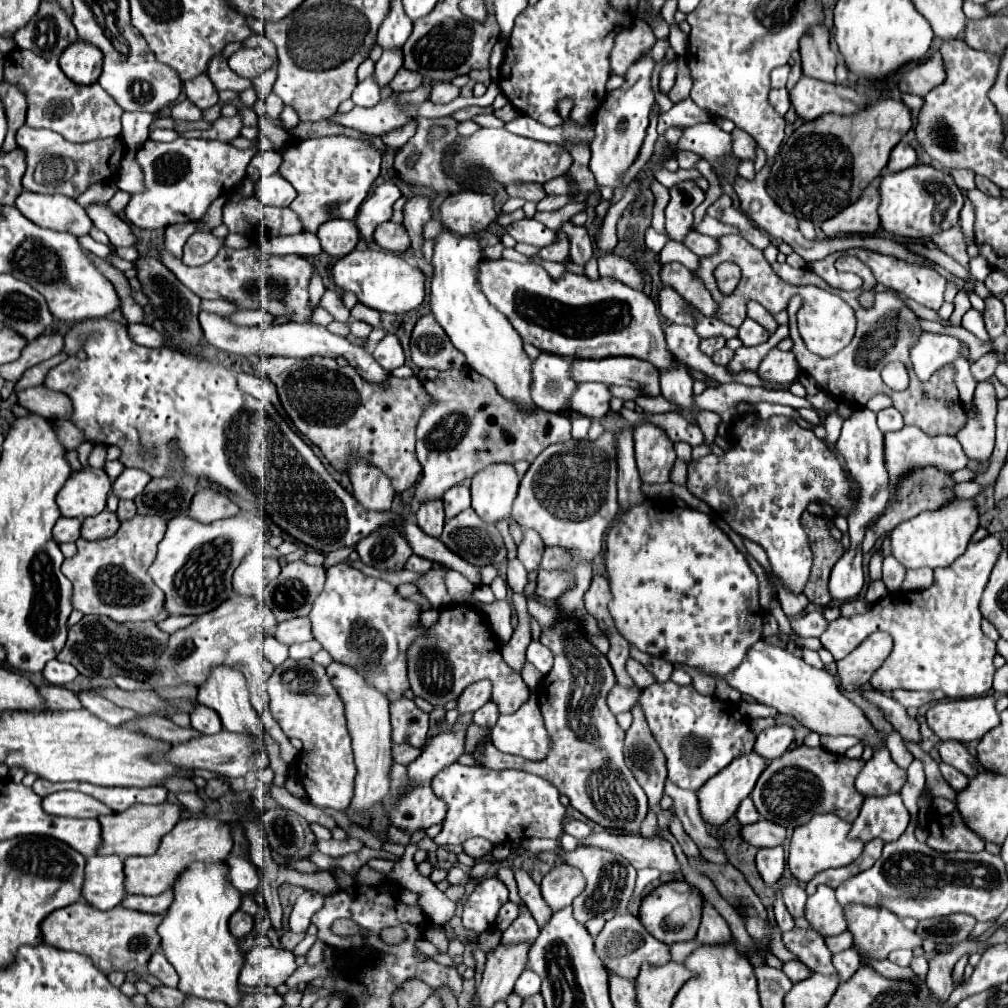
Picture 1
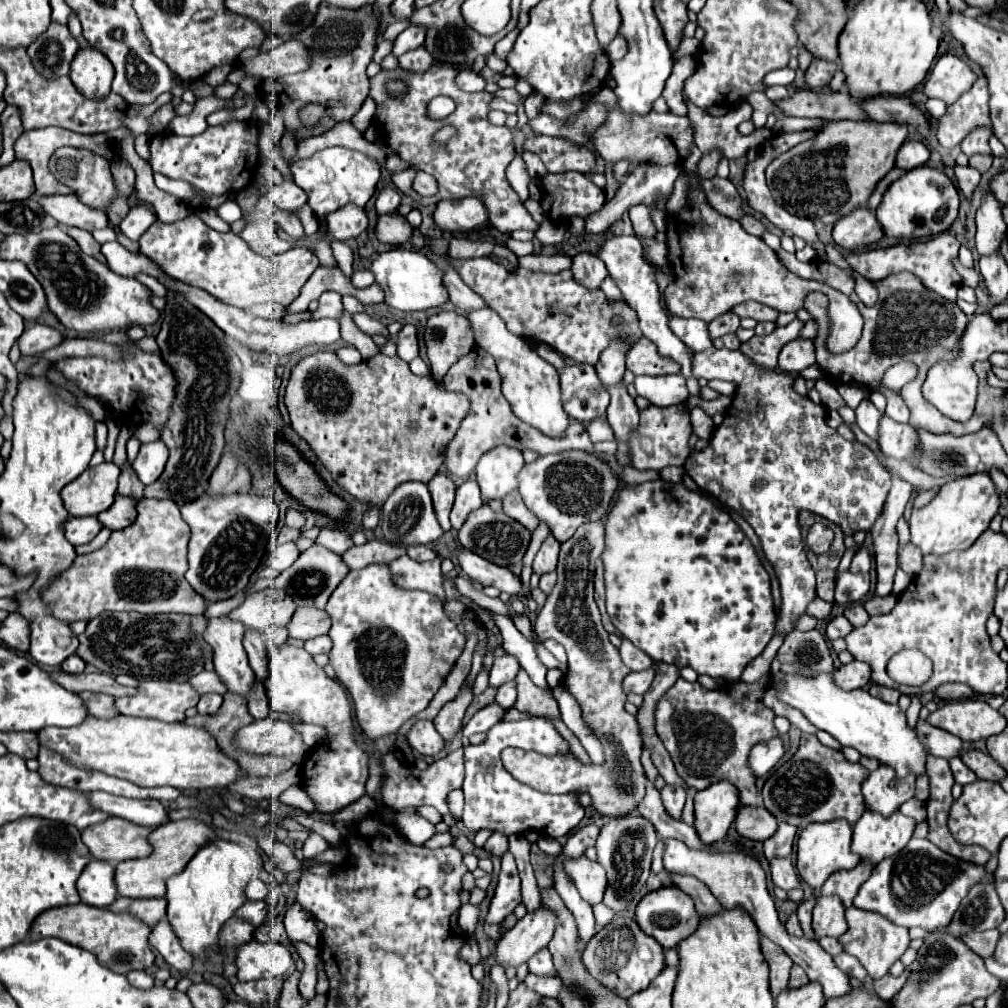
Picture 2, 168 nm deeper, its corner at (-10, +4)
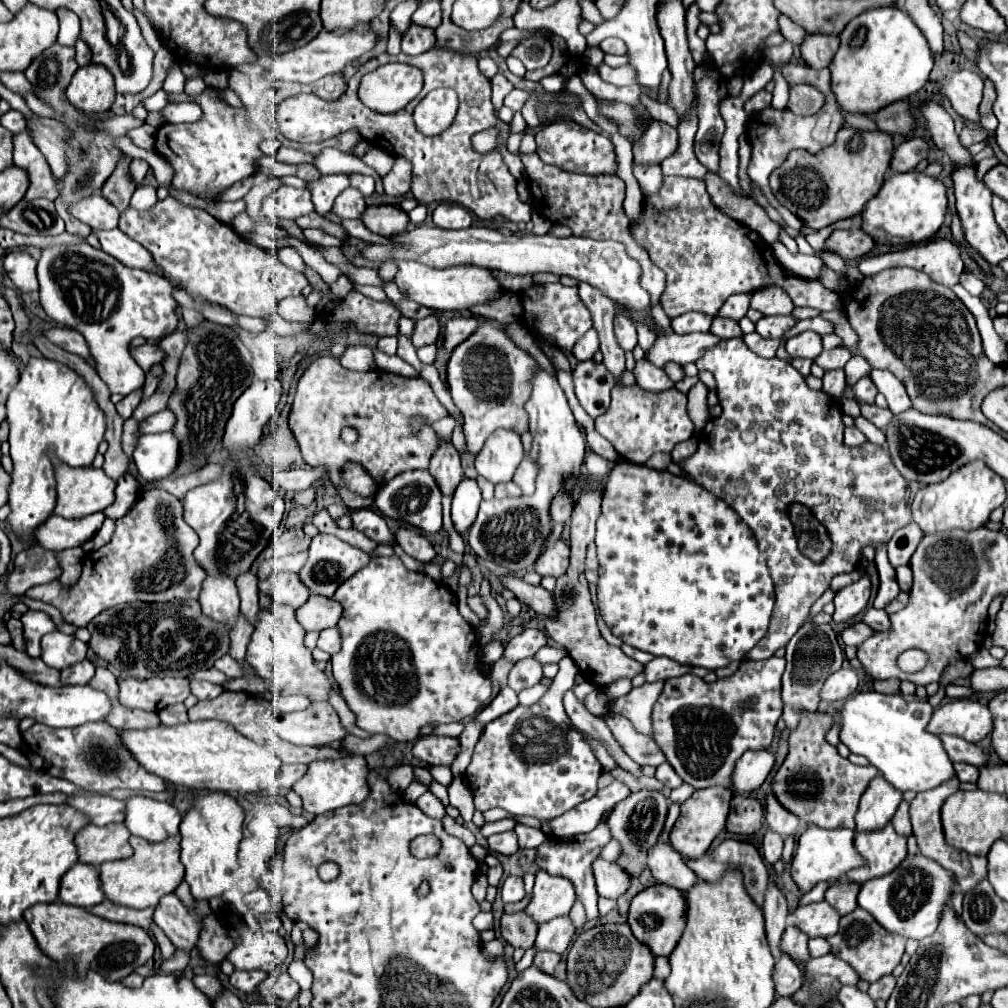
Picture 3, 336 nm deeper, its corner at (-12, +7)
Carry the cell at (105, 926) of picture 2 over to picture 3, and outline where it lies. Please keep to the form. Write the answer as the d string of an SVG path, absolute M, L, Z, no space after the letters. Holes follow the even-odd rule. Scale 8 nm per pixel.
M65 902L37 904L29 908L23 918L45 956L55 962L61 962L65 956L73 956L81 972L85 972L85 968L93 968L109 980L123 980L135 968L151 960L155 952L155 944L143 928L121 922L109 922L81 906L69 906Z

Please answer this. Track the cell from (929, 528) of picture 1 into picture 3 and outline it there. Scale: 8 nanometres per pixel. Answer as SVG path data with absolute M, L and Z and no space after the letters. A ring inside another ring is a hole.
M973 462L965 464L965 468L953 472L953 476L939 484L923 486L911 502L911 514L913 522L923 530L923 534L937 534L955 528L971 532L985 526L989 514L1005 502L1005 496L1005 482L1001 476L997 476L991 468L985 468L985 464Z

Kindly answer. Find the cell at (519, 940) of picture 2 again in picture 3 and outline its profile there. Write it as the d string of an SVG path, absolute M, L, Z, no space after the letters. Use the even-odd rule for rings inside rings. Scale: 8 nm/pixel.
M539 870L535 874L533 898L523 912L529 918L533 918L533 922L545 924L557 916L567 916L573 904L575 904L573 884L569 884L569 880L549 876L547 872Z

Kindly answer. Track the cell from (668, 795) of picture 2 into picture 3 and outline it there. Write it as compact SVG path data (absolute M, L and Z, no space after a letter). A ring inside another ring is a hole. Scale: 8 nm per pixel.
M663 762L661 766L657 766L655 778L657 778L665 788L669 788L669 790L673 790L673 788L677 788L677 786L683 784L683 780L673 772L673 768L671 768L669 762Z

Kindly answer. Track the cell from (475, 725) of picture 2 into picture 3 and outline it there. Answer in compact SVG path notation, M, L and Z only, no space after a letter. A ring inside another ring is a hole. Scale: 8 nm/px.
M505 686L505 688L493 698L493 702L491 702L489 706L485 706L485 708L475 716L475 720L477 720L479 724L489 724L491 720L495 720L495 718L511 712L517 704L519 704L519 702L517 702L517 694L515 694L509 686Z

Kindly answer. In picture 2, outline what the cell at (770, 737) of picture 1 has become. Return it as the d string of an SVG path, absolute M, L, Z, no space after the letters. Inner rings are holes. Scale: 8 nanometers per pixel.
M779 737L755 745L751 749L751 755L749 755L753 775L761 777L761 775L769 773L775 767L775 763L783 757L783 753L785 753L785 747L783 747L783 741Z

